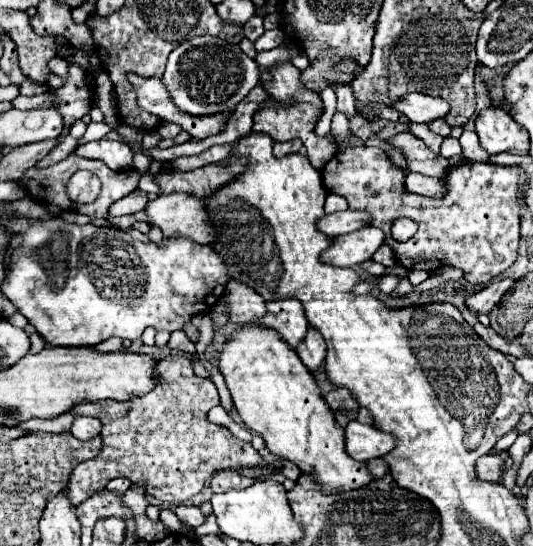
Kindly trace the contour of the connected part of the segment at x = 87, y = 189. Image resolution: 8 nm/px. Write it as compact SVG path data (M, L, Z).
M76 171L74 177L68 181L68 197L72 197L72 201L92 203L98 197L98 191L100 181L88 171Z

